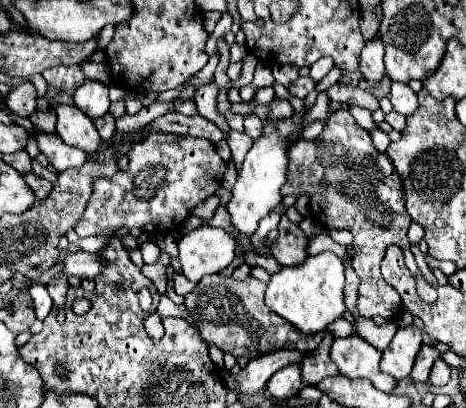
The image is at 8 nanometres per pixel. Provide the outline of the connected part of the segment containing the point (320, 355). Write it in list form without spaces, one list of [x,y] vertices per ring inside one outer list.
[[[326,331],[323,342],[319,344],[317,350],[313,350],[313,354],[305,354],[305,358],[301,360],[301,376],[305,384],[317,384],[327,376],[335,376],[339,370],[333,364],[333,360],[329,358],[329,346],[333,342],[333,336]]]

